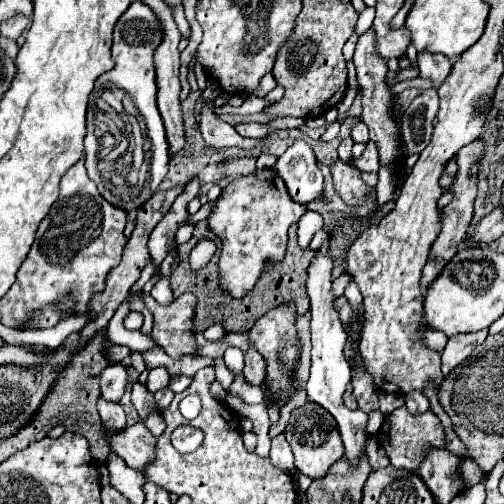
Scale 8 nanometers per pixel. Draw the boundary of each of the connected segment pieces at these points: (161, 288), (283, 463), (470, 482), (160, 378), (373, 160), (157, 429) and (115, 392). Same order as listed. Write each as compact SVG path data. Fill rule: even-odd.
M161 276L159 282L153 286L151 290L151 296L159 302L159 304L169 304L173 300L173 294L171 294L171 286L169 286L169 278Z
M279 434L279 436L275 436L273 440L271 440L271 462L277 466L277 468L281 468L283 472L289 472L289 476L293 476L297 470L295 470L295 466L293 466L293 454L291 454L291 448L289 448L289 444L287 444L287 440L285 440L285 436L283 434Z
M470 458L461 460L460 473L466 488L471 488L478 484L486 474Z
M165 366L153 368L153 370L149 372L149 378L147 378L147 390L149 390L149 392L157 392L157 390L165 388L165 386L169 384L169 380L171 380L171 376L169 376L169 372L167 372Z
M369 140L367 148L359 158L351 160L351 166L359 172L377 172L379 170L379 156L377 156L377 146Z
M151 412L149 414L149 418L145 420L145 426L149 428L149 432L153 434L153 436L160 436L165 430L165 420L163 420L163 416L159 414L159 412Z
M109 364L99 376L99 392L103 400L119 402L127 384L127 368L123 364Z

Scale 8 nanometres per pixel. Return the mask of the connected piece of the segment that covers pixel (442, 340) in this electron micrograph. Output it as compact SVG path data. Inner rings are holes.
M425 330L425 342L427 342L429 348L433 348L437 352L443 352L443 348L447 344L447 336L441 334L441 332L437 332L437 330L431 330L431 332Z

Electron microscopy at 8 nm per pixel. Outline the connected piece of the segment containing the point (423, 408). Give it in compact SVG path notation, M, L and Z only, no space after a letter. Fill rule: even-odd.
M413 390L407 394L405 398L405 406L409 408L411 414L419 414L419 412L426 412L429 410L429 399L422 391Z

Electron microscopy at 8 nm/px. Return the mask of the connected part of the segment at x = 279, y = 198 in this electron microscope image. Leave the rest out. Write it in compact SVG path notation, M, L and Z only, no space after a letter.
M257 170L229 182L207 216L209 230L221 240L219 286L231 298L243 298L259 276L267 260L283 260L287 248L287 228L305 214L305 206L291 200L285 182L275 170Z

